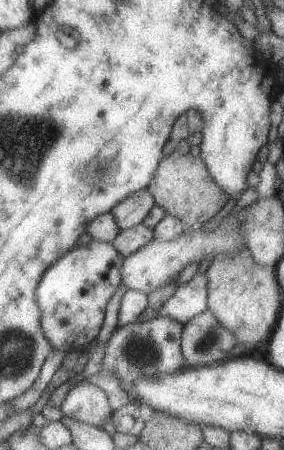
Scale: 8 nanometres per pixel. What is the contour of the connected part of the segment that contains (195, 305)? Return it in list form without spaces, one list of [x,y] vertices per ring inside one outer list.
[[[196,273],[187,283],[178,287],[177,291],[163,303],[161,309],[147,308],[135,322],[168,317],[181,323],[189,323],[191,319],[209,309],[209,286],[208,273]]]

